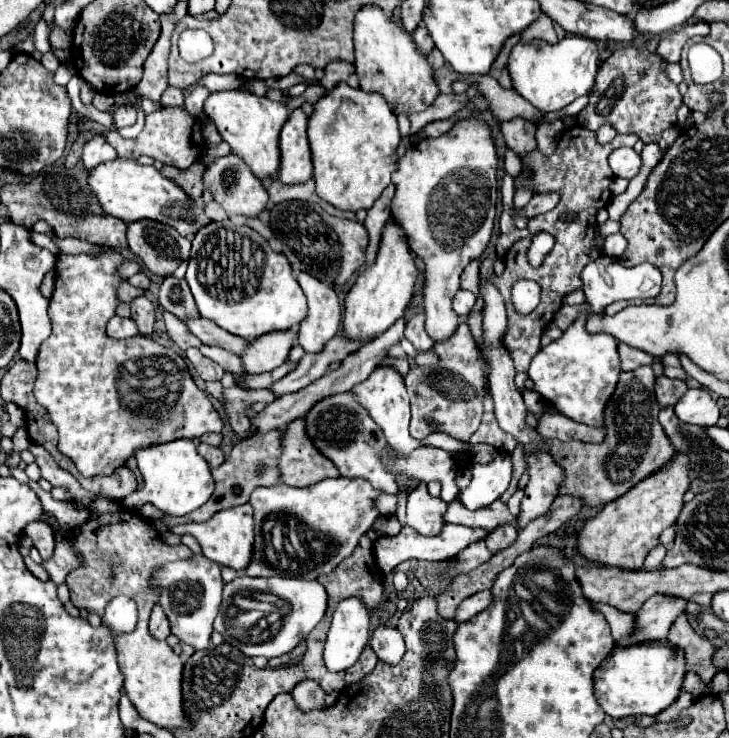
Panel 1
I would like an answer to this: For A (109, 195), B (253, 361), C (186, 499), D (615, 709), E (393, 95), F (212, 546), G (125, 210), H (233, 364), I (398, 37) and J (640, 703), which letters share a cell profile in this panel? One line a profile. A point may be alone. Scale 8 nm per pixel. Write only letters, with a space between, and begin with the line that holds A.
A G
B
C
D J
E I
F
H

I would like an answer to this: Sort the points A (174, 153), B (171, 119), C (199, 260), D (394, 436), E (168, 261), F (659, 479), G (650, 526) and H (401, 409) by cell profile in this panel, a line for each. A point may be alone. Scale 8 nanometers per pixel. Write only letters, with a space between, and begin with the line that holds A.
A B
C
D H
E
F G

